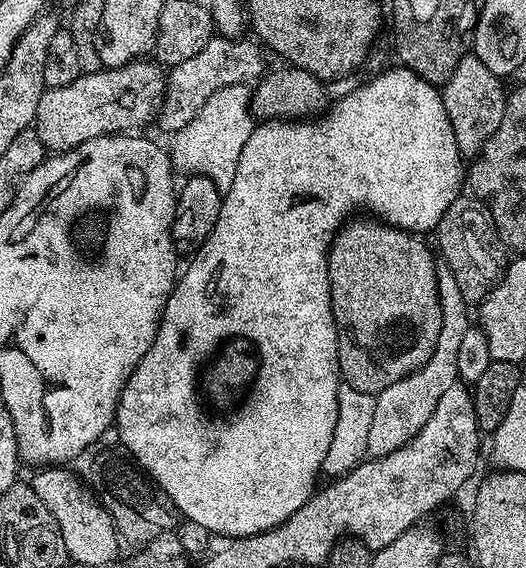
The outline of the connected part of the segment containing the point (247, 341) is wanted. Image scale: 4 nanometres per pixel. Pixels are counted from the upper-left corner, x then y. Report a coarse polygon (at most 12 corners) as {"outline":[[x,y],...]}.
{"outline":[[410,67],[253,125],[114,430],[224,540],[317,489],[328,250],[461,197]]}

